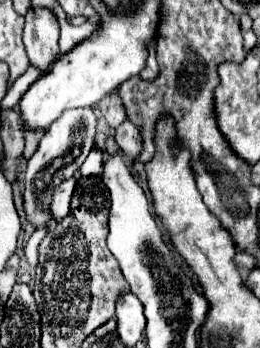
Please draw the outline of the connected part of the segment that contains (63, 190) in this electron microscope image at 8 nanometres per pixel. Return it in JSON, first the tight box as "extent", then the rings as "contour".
{"extent":[50,178,76,222],"contour":[[[70,178],[66,182],[62,182],[54,194],[52,194],[52,202],[50,202],[50,216],[52,222],[60,222],[66,214],[68,214],[68,206],[70,206],[70,198],[74,192],[74,182],[76,178]]]}

